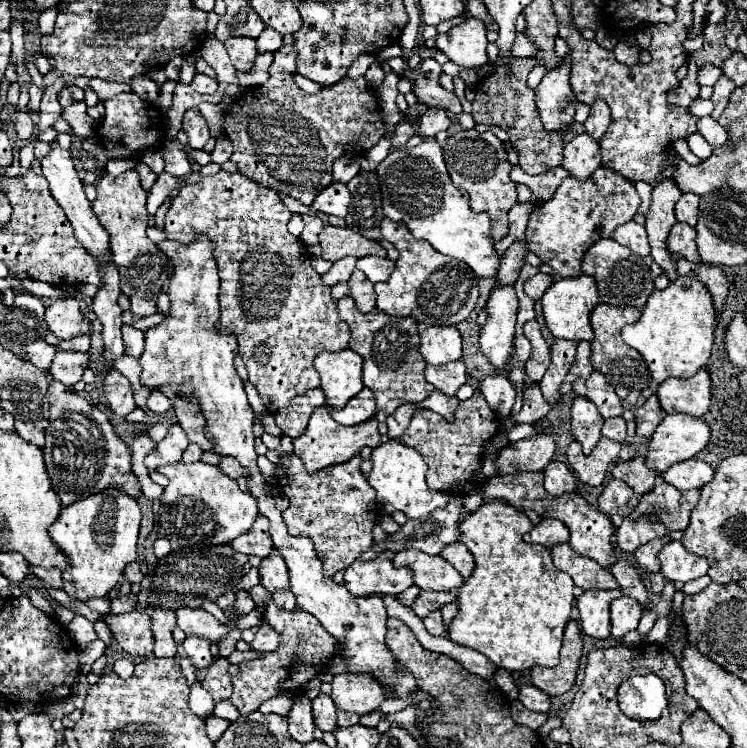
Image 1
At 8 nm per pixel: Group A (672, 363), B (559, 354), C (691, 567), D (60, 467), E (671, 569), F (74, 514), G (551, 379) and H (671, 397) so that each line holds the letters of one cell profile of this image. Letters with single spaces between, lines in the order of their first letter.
A
B G
C E
D
F
H

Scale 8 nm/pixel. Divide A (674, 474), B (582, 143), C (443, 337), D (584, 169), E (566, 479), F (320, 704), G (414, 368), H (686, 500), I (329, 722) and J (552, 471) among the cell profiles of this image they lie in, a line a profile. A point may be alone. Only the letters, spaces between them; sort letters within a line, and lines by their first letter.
A
B D
C
E J
F I
G
H

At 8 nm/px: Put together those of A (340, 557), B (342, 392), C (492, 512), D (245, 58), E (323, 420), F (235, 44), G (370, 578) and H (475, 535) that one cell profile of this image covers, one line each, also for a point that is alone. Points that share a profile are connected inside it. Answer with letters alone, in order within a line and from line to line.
A
B
C H
D F
E
G

